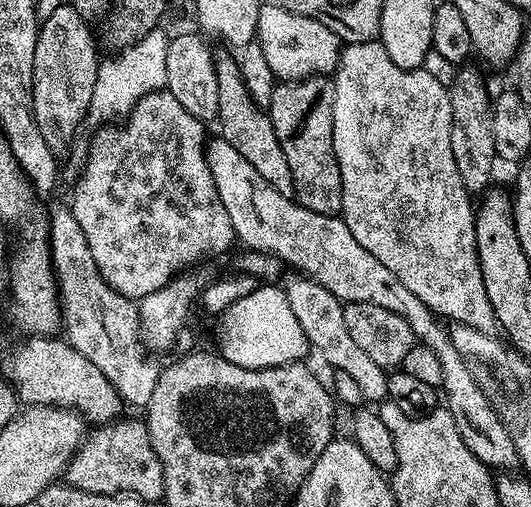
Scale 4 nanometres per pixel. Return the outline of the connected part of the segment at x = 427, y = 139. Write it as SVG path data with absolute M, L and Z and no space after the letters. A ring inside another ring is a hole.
M379 39L350 44L341 51L334 73L332 139L342 174L340 212L359 245L378 258L436 316L492 334L498 325L494 306L486 298L486 282L482 282L482 266L478 262L474 202L462 186L462 178L458 178L454 150L450 147L450 92L445 81L443 84L434 73L424 71L423 67L398 66Z

